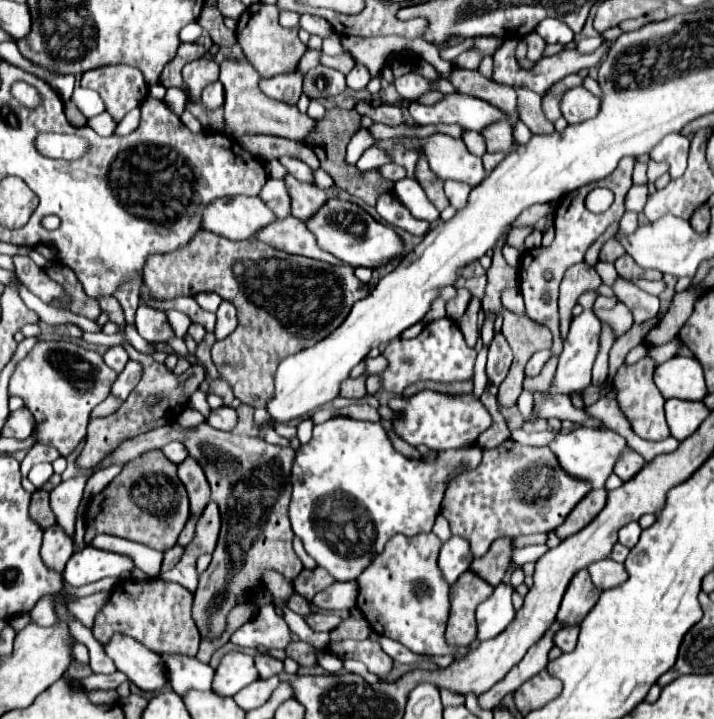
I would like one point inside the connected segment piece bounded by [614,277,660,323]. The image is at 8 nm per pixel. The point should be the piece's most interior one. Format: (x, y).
(643, 306)

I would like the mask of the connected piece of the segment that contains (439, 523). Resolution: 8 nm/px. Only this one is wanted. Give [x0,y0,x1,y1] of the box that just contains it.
[432,515,450,541]

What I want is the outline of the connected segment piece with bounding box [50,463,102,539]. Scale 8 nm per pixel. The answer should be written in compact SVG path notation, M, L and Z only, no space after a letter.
M102 463L94 465L90 469L90 473L72 477L68 481L62 481L58 487L54 487L50 491L50 507L52 507L54 515L56 515L56 521L64 529L64 533L68 537L72 537L72 539L74 539L76 515L78 515L78 507L80 507L80 501L82 501L82 495L84 495L86 481L90 479L92 473L96 473L100 469L102 469Z

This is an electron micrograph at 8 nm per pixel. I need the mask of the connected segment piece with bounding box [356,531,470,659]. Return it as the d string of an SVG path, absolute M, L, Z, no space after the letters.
M432 531L414 537L394 535L386 543L386 549L356 579L360 587L356 607L376 633L402 643L414 653L464 659L470 649L450 645L444 637L450 601L448 585L442 581L442 573L438 573L436 563L440 545L442 541Z

